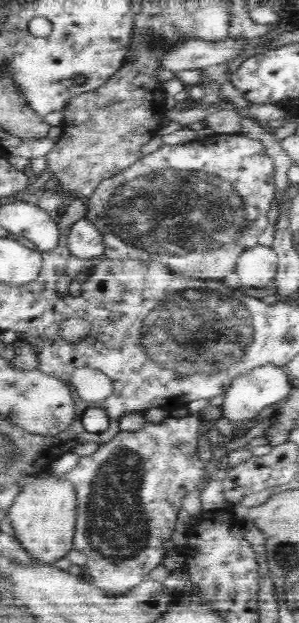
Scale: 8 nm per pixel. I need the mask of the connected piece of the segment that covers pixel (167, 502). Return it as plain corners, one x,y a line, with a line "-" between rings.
194,414
168,416
159,423
148,423
135,432
121,431
117,437
102,443
95,453
80,457
77,465
65,473
77,486
77,521
72,549
88,557
89,579
108,594
120,594
141,583
149,572
164,563
165,541
175,533
177,512
183,497
193,491
204,475
199,460
200,420

